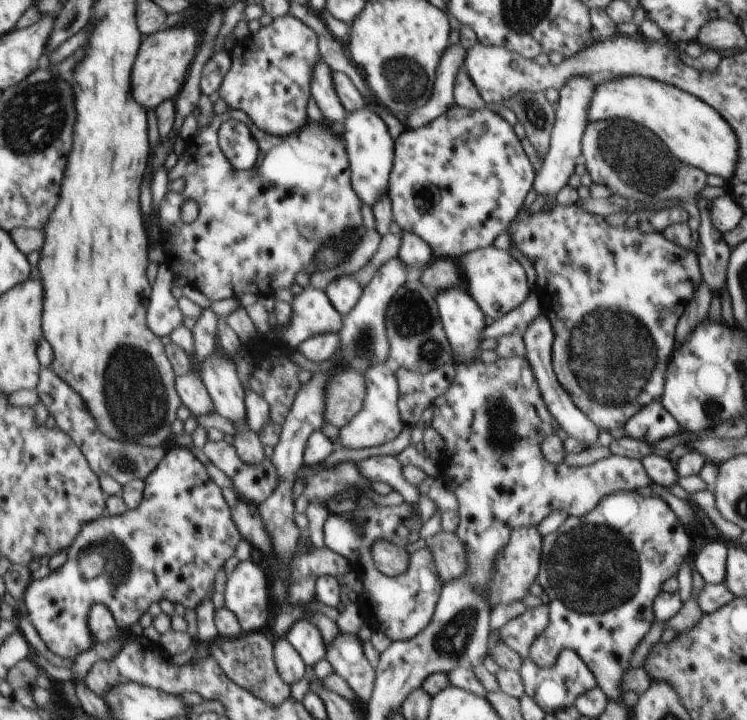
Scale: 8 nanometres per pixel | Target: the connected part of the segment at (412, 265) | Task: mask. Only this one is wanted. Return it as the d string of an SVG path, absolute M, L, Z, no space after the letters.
M403 231L402 233L398 257L409 268L409 272L417 276L435 258L433 250L415 232Z

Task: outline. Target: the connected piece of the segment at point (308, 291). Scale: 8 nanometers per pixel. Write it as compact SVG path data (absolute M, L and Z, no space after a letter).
M312 285L296 289L292 302L292 316L286 327L275 327L271 334L288 342L292 350L307 338L338 333L342 328L343 317L338 312L328 295Z

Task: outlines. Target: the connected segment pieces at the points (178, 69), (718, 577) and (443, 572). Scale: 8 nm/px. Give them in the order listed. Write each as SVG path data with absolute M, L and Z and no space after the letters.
M190 23L166 27L148 36L146 42L142 40L132 68L132 96L146 110L158 108L165 100L174 99L181 91L201 40Z
M711 541L702 548L695 559L695 570L698 571L706 583L720 584L725 582L726 559L728 554L728 543Z
M440 531L428 539L435 571L443 586L454 579L460 579L469 567L463 540L456 533Z

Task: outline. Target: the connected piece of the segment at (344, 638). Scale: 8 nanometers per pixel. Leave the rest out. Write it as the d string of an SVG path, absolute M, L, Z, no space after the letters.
M342 633L326 646L325 659L330 662L335 673L346 680L362 704L367 703L373 695L376 671L364 654L362 641Z

